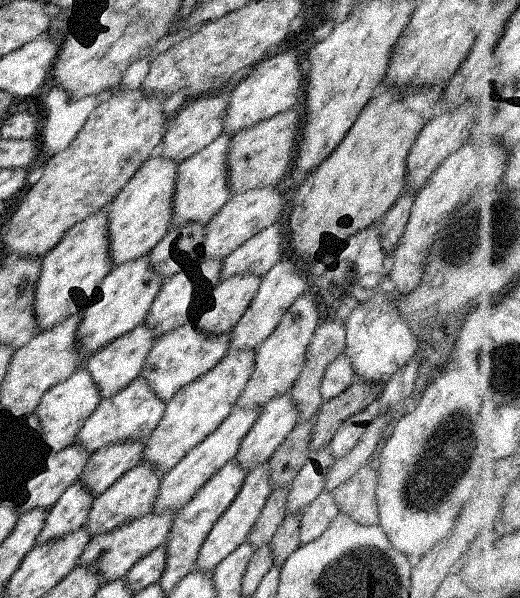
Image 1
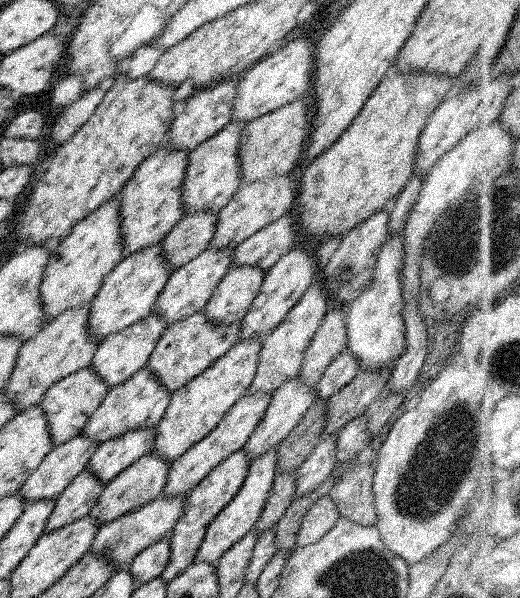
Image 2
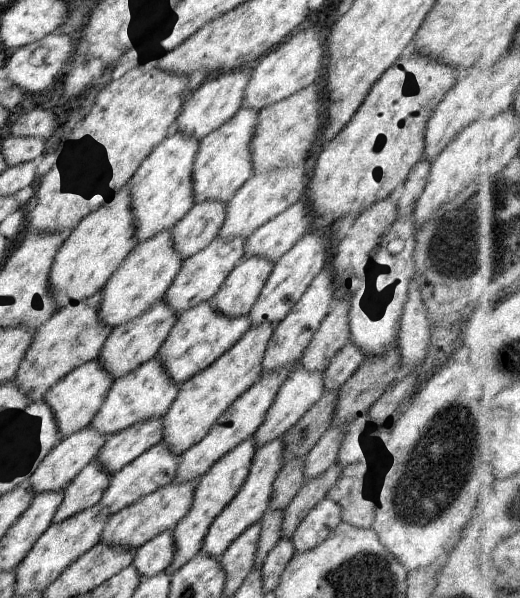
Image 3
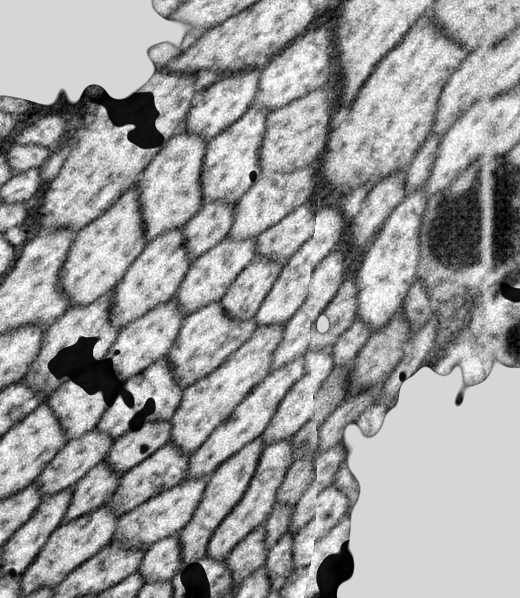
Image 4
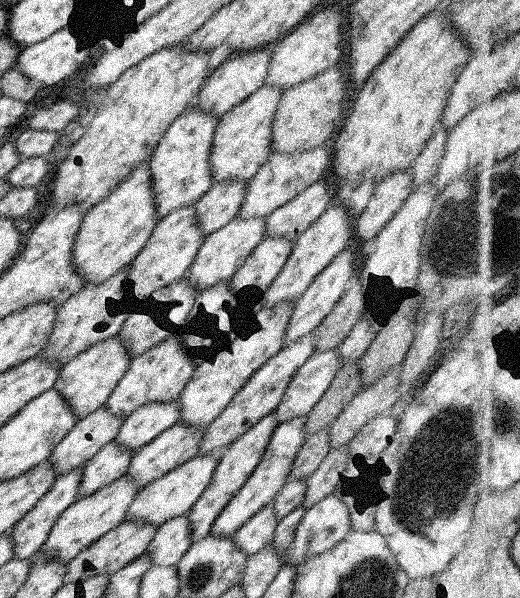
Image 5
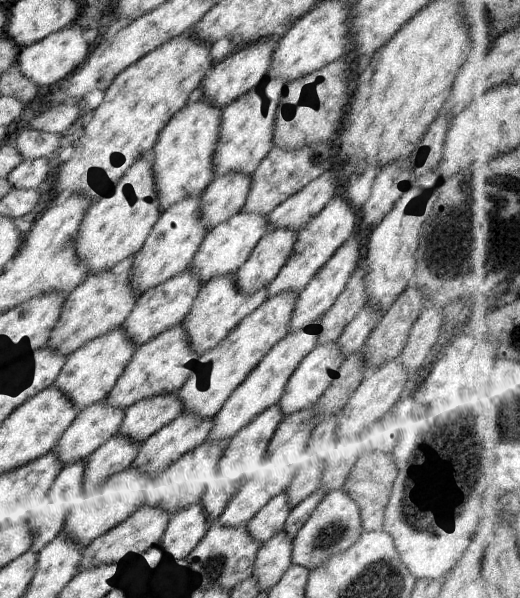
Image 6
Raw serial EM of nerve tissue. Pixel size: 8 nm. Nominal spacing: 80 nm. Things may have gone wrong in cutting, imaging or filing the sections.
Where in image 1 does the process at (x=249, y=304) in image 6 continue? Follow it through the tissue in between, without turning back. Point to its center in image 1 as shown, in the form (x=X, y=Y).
(x=183, y=356)

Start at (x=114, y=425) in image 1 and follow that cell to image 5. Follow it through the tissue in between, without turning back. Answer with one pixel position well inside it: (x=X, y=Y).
(x=158, y=377)

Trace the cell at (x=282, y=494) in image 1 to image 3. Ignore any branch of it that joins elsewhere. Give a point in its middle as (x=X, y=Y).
(x=290, y=481)

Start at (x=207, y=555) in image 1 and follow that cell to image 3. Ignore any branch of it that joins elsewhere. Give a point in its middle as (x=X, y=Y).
(x=250, y=504)

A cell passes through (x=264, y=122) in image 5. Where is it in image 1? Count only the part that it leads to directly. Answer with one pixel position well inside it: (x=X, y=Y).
(x=202, y=186)

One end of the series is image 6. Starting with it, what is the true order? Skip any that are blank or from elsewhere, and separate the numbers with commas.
6, 5, 4, 3, 2, 1

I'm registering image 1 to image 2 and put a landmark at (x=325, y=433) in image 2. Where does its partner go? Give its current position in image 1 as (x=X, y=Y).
(x=325, y=433)

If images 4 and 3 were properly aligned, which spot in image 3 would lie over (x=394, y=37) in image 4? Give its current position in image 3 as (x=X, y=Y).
(x=393, y=48)

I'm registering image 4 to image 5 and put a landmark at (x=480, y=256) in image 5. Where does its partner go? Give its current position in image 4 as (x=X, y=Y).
(x=481, y=245)

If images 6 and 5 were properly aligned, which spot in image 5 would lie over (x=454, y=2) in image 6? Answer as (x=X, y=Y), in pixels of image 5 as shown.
(x=460, y=0)

